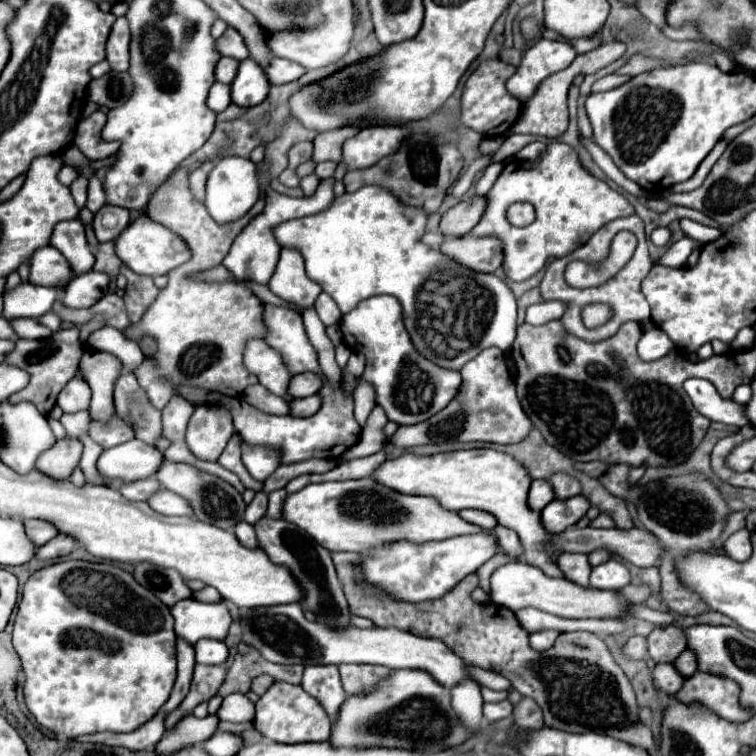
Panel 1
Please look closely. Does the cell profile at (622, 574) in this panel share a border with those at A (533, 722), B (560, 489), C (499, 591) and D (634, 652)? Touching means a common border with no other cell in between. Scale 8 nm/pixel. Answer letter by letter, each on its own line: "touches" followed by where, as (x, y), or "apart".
A: apart
B: apart
C: touches (603, 590)
D: apart

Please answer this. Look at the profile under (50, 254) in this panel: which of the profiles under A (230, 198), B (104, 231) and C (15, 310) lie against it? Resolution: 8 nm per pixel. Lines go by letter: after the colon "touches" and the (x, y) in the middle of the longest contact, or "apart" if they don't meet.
A: apart
B: apart
C: touches (44, 285)

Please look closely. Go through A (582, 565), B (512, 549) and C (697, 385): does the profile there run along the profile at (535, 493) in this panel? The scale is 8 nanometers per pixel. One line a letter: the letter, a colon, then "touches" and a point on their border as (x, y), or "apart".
A: apart
B: apart
C: apart

